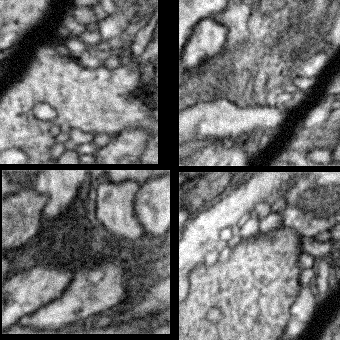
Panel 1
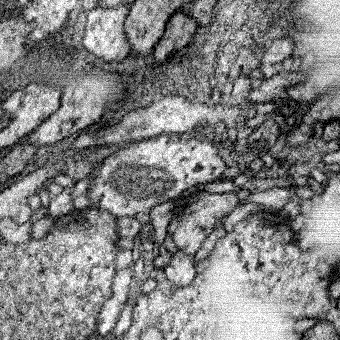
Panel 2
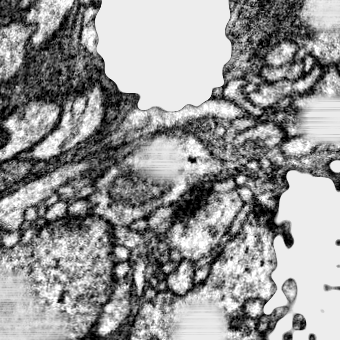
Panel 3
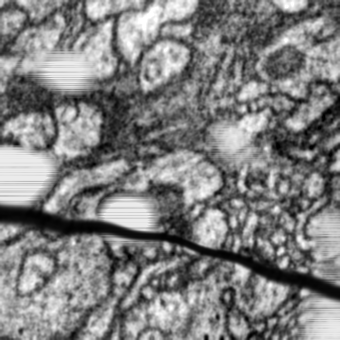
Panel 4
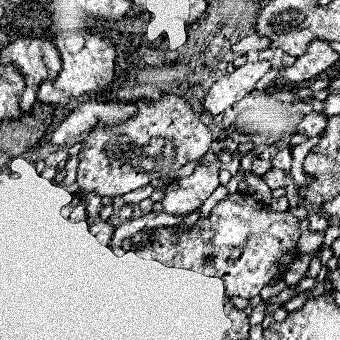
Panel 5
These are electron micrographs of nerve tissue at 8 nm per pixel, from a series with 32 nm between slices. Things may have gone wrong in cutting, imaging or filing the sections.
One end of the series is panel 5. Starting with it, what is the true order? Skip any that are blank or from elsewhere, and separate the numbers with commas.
5, 4, 2, 3, 1

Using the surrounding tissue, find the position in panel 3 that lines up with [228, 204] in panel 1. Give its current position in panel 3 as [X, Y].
[33, 187]

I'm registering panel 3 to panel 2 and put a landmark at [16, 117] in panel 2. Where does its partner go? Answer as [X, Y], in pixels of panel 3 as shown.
[16, 134]

